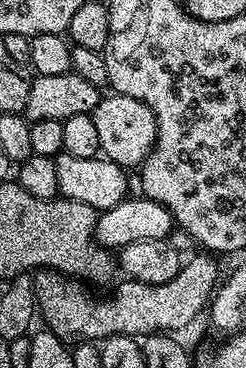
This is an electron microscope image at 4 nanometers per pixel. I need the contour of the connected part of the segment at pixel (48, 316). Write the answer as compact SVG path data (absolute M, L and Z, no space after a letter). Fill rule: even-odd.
M200 254L194 259L186 258L179 273L171 277L171 281L163 281L163 285L126 278L125 283L116 284L114 295L92 295L80 278L63 275L60 271L38 270L33 275L33 284L40 322L45 322L42 324L47 330L66 345L104 341L113 335L144 337L177 333L180 327L195 322L197 314L208 308L219 283L218 260L212 254Z

